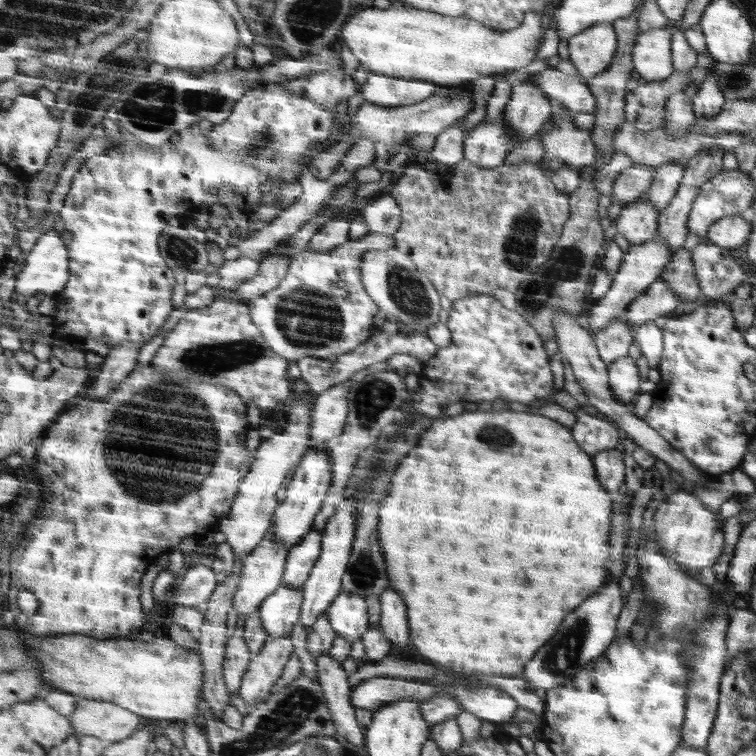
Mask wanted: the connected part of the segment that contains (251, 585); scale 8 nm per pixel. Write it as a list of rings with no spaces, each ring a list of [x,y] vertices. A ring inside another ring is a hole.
[[[273,528],[268,529],[266,536],[259,543],[259,546],[256,547],[256,550],[252,551],[244,559],[240,580],[232,597],[232,608],[238,612],[238,616],[246,619],[250,613],[258,611],[263,601],[270,597],[283,584],[283,574],[286,568],[288,552],[289,550],[284,545],[276,543]]]

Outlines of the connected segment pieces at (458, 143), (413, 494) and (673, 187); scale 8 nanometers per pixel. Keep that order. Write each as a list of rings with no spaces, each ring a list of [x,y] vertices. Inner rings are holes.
[[[458,123],[444,128],[436,137],[434,148],[430,153],[431,160],[442,167],[453,167],[463,159],[465,132]]]
[[[526,410],[524,414],[520,412],[464,412],[460,416],[454,416],[454,418],[440,418],[436,420],[426,432],[424,432],[424,438],[420,438],[420,446],[416,446],[416,450],[412,450],[412,454],[408,454],[408,458],[404,458],[404,462],[400,462],[400,466],[396,467],[395,474],[392,476],[392,490],[388,492],[388,498],[384,502],[380,502],[380,546],[384,546],[384,558],[388,558],[388,582],[392,582],[392,588],[394,592],[398,592],[402,598],[404,598],[404,604],[406,604],[406,610],[408,610],[408,626],[410,626],[410,640],[412,644],[416,646],[416,650],[422,654],[428,665],[432,665],[440,670],[450,673],[462,673],[464,675],[472,675],[474,672],[478,672],[478,676],[487,675],[512,675],[514,677],[520,677],[525,672],[526,664],[534,657],[536,650],[540,646],[544,646],[552,636],[554,632],[558,630],[558,626],[562,624],[562,618],[572,612],[578,604],[582,604],[588,596],[592,596],[608,578],[608,570],[606,570],[606,554],[602,552],[602,546],[606,544],[608,536],[606,534],[610,530],[612,524],[612,518],[615,517],[615,506],[618,496],[612,495],[604,489],[604,487],[598,484],[596,480],[596,469],[593,463],[593,457],[586,452],[580,450],[580,446],[575,441],[571,429],[568,426],[564,426],[560,422],[552,422],[548,418],[544,418],[542,414],[529,412]]]
[[[675,162],[655,167],[654,180],[645,197],[659,212],[662,212],[674,198],[682,182],[683,174],[684,166],[680,166]]]

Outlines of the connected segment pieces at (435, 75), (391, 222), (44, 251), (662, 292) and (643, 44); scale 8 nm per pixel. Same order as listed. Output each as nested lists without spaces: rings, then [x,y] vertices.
[[[364,8],[360,12],[352,12],[351,16],[340,30],[338,44],[348,46],[360,63],[360,68],[372,74],[422,80],[439,86],[463,87],[472,85],[481,77],[506,74],[506,71],[524,68],[536,59],[545,34],[542,32],[540,12],[526,14],[521,26],[506,32],[488,28],[469,18],[440,15],[416,8]]]
[[[387,190],[365,202],[362,212],[370,233],[394,235],[401,223],[400,206]]]
[[[52,228],[47,230],[33,247],[33,250],[26,260],[26,265],[17,276],[18,288],[16,294],[24,294],[26,298],[34,298],[36,294],[48,294],[49,296],[62,296],[63,290],[68,285],[71,277],[71,248],[70,244],[64,242],[62,234]]]
[[[657,280],[638,298],[634,299],[625,312],[627,323],[635,329],[648,321],[660,322],[678,308],[678,297],[675,290]]]
[[[666,28],[644,32],[640,36],[640,44],[636,42],[634,49],[634,62],[637,77],[642,77],[647,83],[664,81],[675,73],[675,64],[671,56],[671,42],[673,37]]]

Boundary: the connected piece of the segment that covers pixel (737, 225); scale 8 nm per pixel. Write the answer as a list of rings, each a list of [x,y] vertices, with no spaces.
[[[742,214],[722,217],[712,223],[707,237],[712,244],[723,249],[736,249],[747,242],[751,234],[751,221],[743,219]]]

